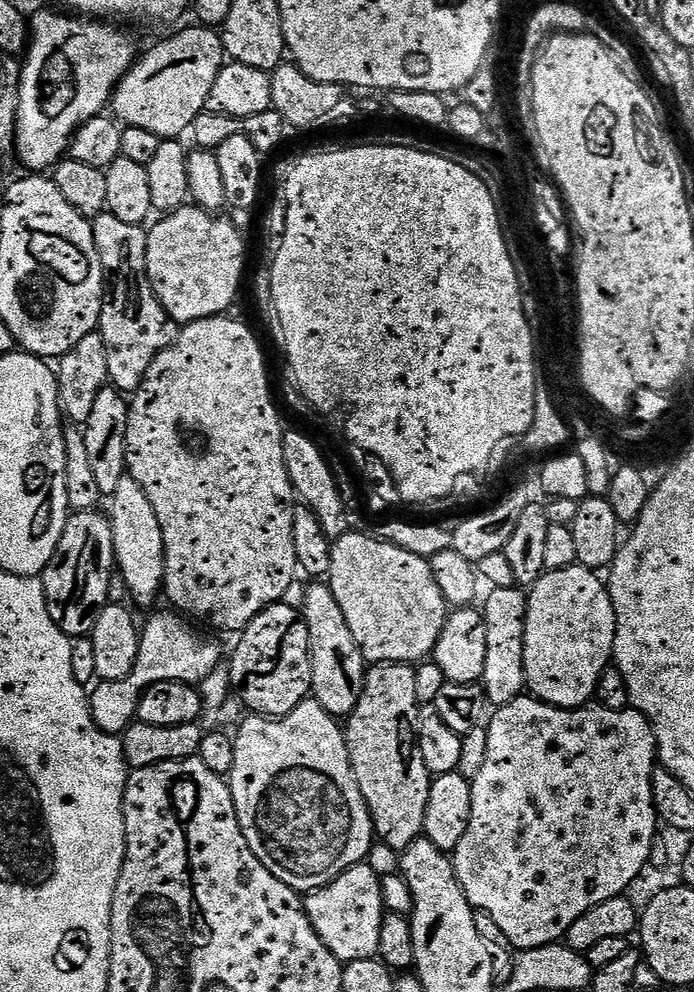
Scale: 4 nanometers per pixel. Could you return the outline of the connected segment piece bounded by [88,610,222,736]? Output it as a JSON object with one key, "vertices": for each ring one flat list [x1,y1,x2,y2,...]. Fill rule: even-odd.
{"vertices":[[167,611,150,617,145,624,143,621,134,670,130,670,130,674,121,680,100,680,96,684,97,688,91,689,88,705,94,722,111,736,120,736,134,723,138,702,150,686,175,680,196,686,222,664,220,648,214,641,207,640,198,629,191,628,196,626,189,623,183,615]]}

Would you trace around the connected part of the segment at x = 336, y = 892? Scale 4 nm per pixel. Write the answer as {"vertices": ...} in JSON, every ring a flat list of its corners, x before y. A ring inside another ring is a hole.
{"vertices":[[371,863,355,864,347,868,337,880,327,884,324,888,317,888,304,900,304,910,308,913,310,922,322,938,322,942,342,962,349,960,370,960,376,956,378,950,378,934,382,931,382,922,386,915,382,890,380,889,381,877,371,868]]}

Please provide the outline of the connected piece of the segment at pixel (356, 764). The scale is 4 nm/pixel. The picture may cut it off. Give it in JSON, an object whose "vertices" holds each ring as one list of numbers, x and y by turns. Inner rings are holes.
{"vertices":[[377,664,367,669,360,701,346,720,346,739,352,763,352,772,362,790,362,798,372,816,375,835,396,854,403,853,416,840,421,839,426,818,426,802,430,798,433,777,422,762,416,745,416,714,418,705,414,694,414,674,411,664]]}

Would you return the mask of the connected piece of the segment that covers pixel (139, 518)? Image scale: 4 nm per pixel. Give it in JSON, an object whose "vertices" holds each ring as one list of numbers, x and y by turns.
{"vertices":[[127,474,122,478,120,488,114,490,110,504,118,576,124,579,129,594,138,603,152,604,156,600,156,595,161,595,164,586,164,543,162,530,158,526,158,514,154,514,154,506,150,506,150,498,146,498,142,486,138,486,138,482,134,482,134,478]]}

